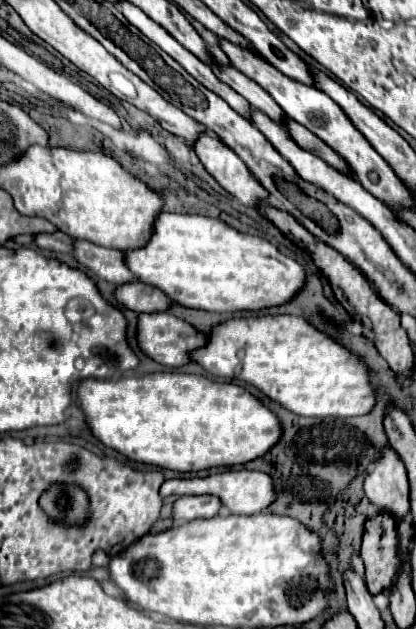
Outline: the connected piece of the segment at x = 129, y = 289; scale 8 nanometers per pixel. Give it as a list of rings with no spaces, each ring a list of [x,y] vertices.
[[[141,282],[121,284],[113,294],[117,304],[133,312],[165,312],[171,306],[171,300],[161,290]]]

